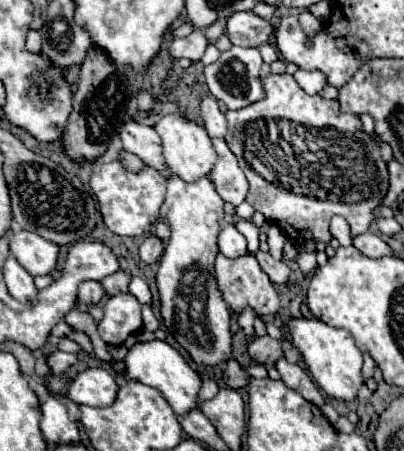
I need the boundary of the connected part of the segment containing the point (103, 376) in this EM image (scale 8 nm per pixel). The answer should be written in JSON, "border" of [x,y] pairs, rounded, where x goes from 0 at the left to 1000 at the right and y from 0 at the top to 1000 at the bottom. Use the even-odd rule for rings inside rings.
{"border":[[[220,814],[181,840],[171,885],[200,898],[270,902],[290,885],[290,867],[295,858],[265,818]]]}

